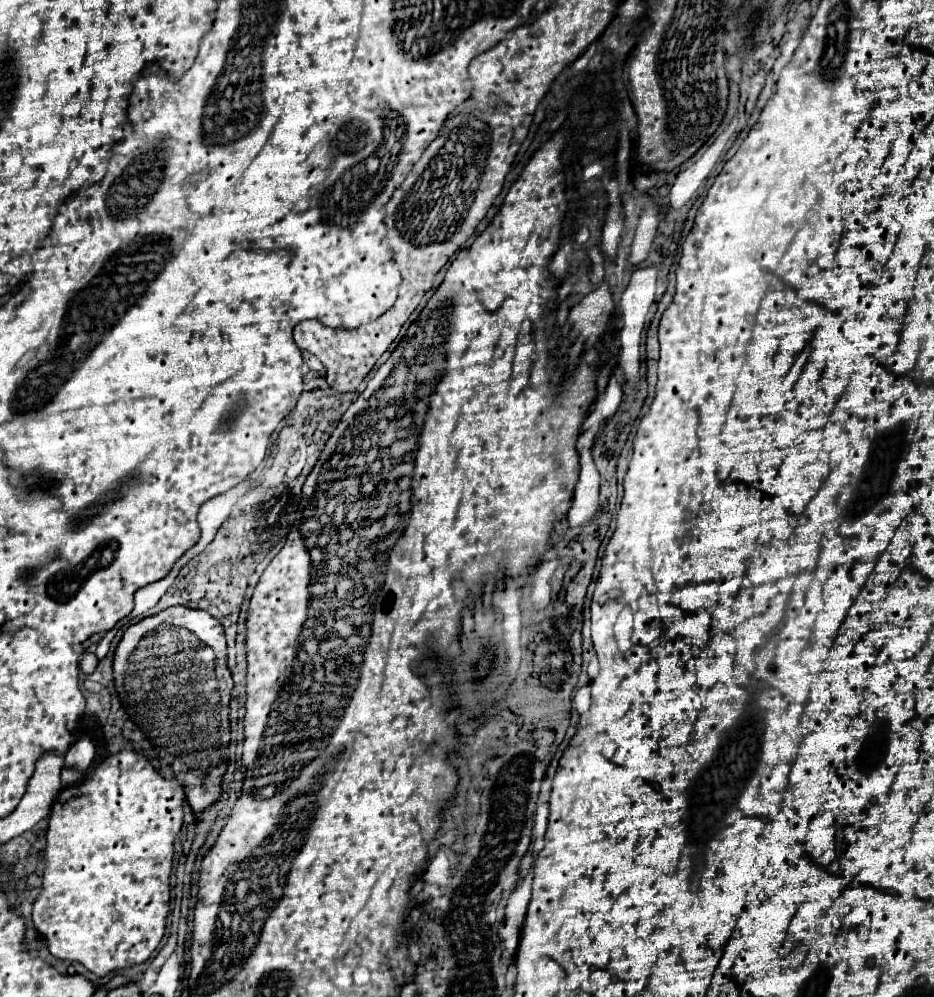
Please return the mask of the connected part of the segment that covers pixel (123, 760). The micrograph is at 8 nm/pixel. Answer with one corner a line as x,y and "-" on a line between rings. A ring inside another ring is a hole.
132,746
108,756
84,782
58,794
48,822
42,890
32,908
34,926
44,936
52,956
80,964
98,978
150,958
166,932
174,838
184,816
182,802
184,786
176,778
166,780
158,774

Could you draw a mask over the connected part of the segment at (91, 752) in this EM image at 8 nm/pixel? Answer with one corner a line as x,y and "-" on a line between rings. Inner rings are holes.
82,736
66,752
66,766
78,768
78,770
88,770
88,766
94,760
94,756
96,756
94,740
90,736

